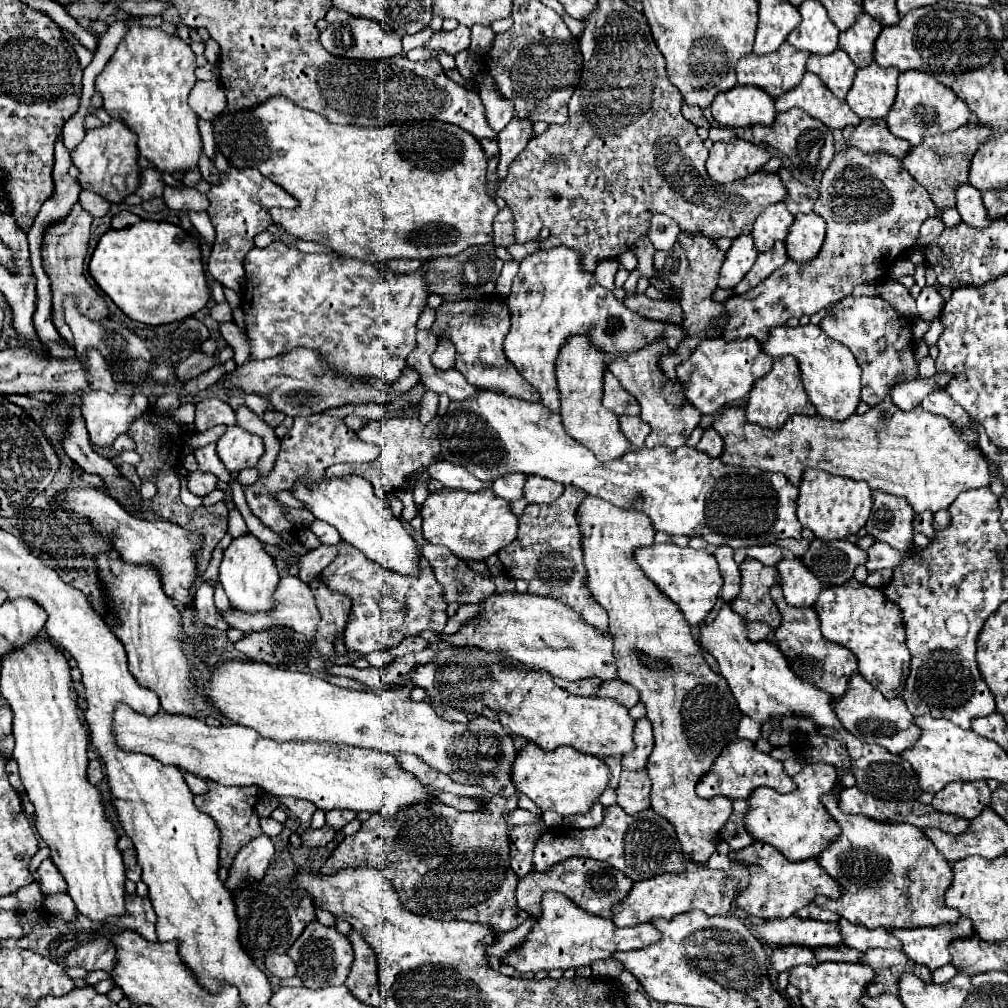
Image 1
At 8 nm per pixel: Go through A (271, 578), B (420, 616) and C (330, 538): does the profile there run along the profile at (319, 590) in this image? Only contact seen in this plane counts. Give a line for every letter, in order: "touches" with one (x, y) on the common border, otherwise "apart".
A: apart
B: touches (343, 593)
C: apart

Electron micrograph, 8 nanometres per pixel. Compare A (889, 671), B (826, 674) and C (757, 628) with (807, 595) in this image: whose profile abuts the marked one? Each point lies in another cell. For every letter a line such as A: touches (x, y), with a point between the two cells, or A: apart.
A: touches (817, 598)
B: touches (788, 602)
C: apart

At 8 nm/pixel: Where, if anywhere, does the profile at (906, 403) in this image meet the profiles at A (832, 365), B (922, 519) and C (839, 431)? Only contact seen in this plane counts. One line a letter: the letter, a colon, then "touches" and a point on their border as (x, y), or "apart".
A: apart
B: apart
C: touches (898, 406)

